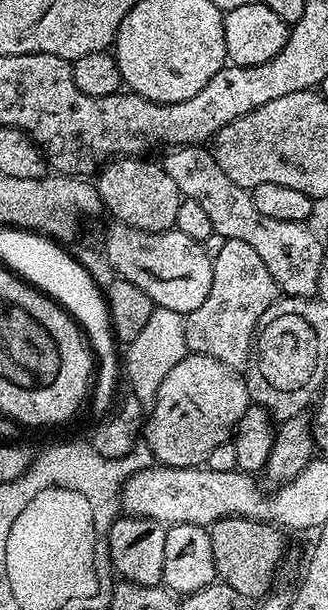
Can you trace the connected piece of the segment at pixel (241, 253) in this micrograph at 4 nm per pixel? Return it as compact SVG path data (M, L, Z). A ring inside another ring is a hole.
M227 239L224 249L212 262L212 289L208 289L204 305L185 316L186 346L195 355L207 355L224 365L242 369L250 356L258 319L279 298L280 292L256 249L244 241Z

